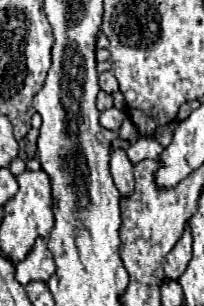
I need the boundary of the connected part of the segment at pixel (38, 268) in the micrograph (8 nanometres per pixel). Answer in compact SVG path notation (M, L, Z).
M40 237L28 257L16 265L16 279L20 285L28 285L30 281L48 281L54 271L56 267L46 247L46 239Z

